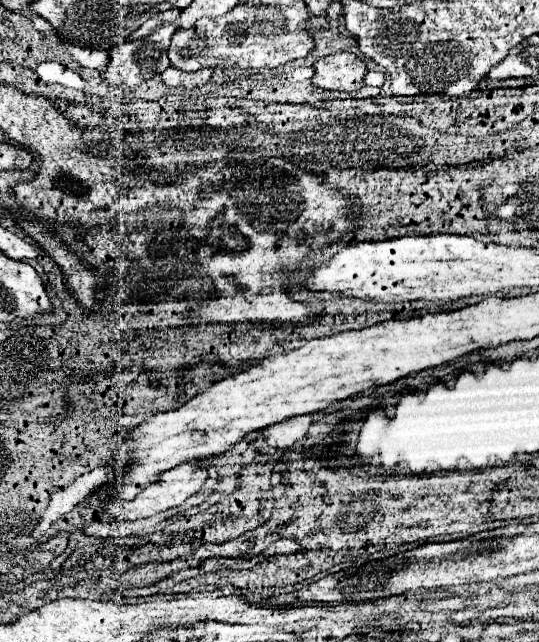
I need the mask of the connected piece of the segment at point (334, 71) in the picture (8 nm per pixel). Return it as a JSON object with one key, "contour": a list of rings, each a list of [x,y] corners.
{"contour":[[[338,52],[328,54],[316,60],[314,64],[314,78],[312,84],[326,90],[360,90],[364,86],[366,76],[366,62],[360,60],[356,54]]]}

